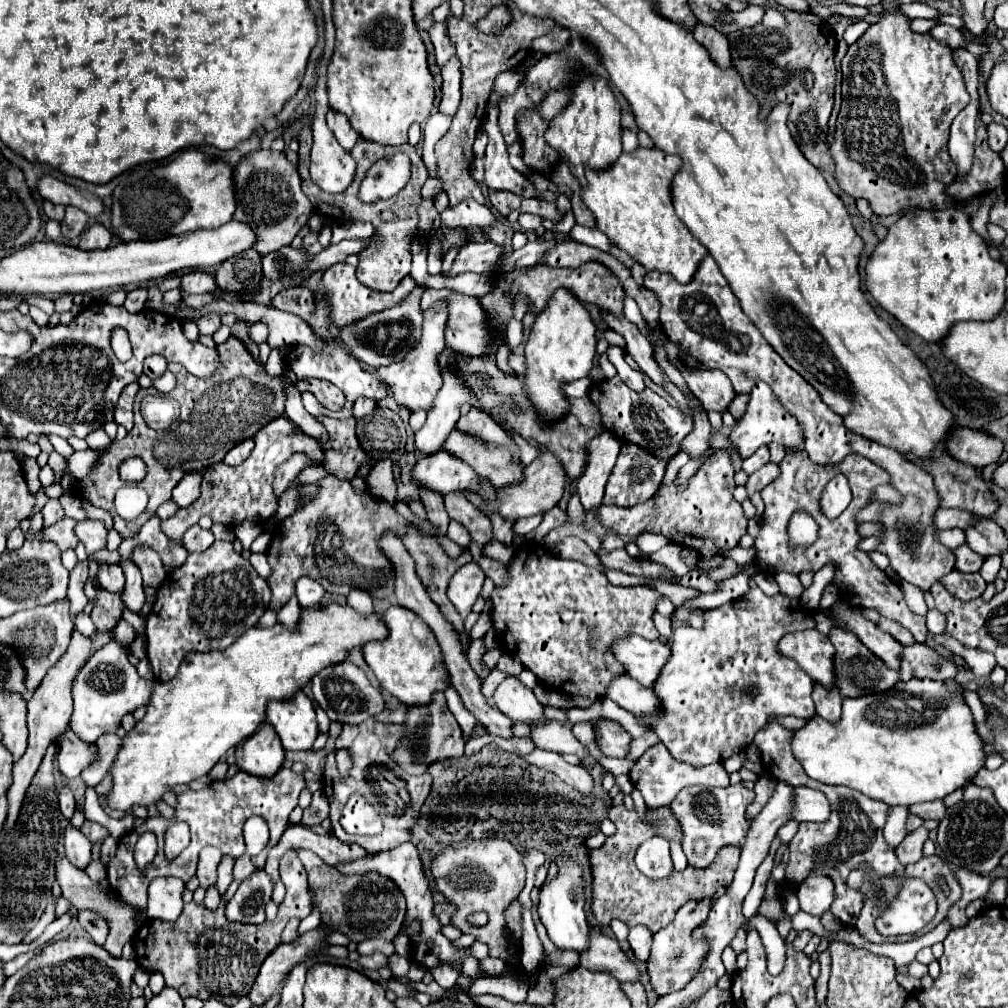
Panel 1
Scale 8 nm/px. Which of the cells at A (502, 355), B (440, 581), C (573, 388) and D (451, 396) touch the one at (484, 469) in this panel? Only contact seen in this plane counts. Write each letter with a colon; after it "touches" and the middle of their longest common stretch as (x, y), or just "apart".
A: apart
B: apart
C: apart
D: touches (446, 438)

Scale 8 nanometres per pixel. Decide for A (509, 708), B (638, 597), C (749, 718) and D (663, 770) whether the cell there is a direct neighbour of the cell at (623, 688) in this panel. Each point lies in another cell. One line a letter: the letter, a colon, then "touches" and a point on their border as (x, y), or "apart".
A: apart
B: touches (611, 680)
C: touches (659, 703)
D: apart

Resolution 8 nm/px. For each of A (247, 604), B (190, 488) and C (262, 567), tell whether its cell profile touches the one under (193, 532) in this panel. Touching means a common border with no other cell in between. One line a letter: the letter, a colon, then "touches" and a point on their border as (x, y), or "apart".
A: touches (203, 550)
B: apart
C: apart

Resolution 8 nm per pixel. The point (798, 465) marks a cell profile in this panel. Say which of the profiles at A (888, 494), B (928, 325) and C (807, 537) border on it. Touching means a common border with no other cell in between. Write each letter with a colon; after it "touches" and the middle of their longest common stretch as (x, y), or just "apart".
A: touches (875, 488)
B: apart
C: touches (788, 524)

